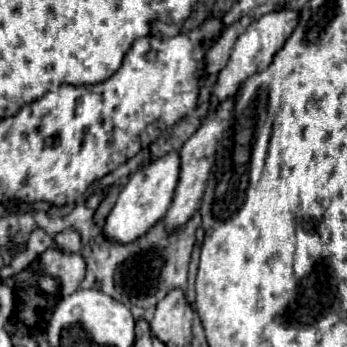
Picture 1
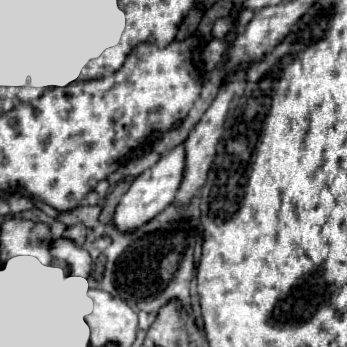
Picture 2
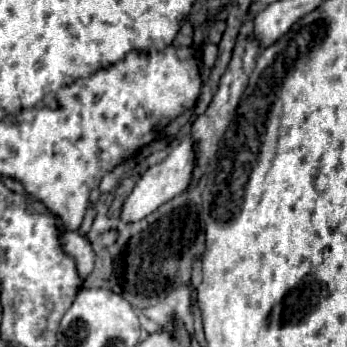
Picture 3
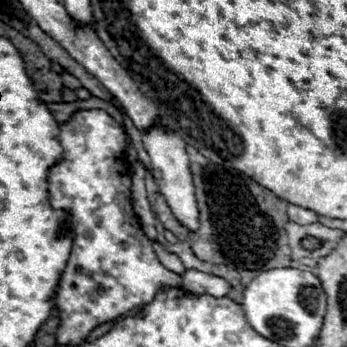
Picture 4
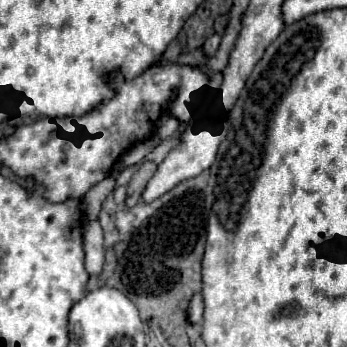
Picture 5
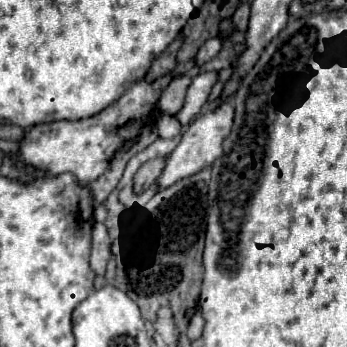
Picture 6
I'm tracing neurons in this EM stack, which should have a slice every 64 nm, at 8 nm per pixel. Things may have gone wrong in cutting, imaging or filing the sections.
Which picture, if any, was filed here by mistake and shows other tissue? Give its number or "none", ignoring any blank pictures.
none

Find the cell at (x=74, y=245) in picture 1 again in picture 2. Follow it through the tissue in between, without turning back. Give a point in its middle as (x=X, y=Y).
(x=78, y=233)

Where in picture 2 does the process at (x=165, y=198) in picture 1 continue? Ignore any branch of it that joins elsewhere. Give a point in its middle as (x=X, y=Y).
(x=153, y=191)

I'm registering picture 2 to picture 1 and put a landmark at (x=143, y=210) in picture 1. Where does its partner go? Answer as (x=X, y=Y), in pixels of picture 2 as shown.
(x=142, y=210)

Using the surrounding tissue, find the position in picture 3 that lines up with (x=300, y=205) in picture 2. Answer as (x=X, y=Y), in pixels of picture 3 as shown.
(x=300, y=205)

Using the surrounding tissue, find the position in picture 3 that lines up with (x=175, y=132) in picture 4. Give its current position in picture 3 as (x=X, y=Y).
(x=212, y=156)

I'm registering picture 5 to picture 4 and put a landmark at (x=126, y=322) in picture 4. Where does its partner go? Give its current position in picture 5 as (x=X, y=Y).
(x=18, y=192)

